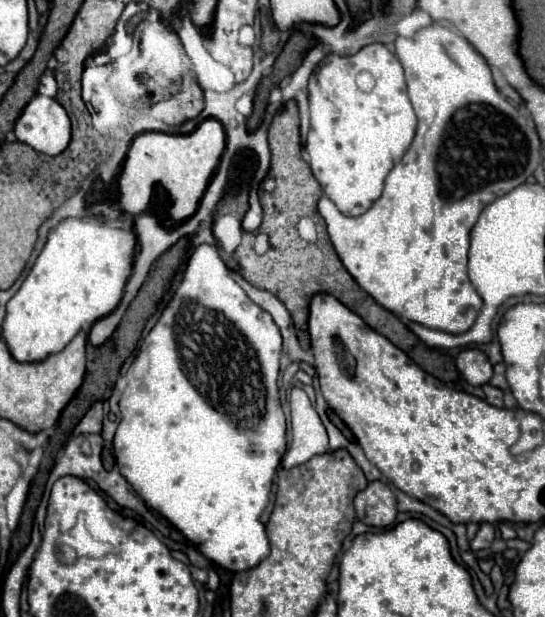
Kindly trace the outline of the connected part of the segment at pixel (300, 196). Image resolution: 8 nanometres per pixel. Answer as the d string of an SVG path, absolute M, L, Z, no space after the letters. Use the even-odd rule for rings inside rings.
M288 100L276 112L276 116L274 116L274 120L270 124L268 144L270 144L270 152L272 152L270 174L276 178L276 190L272 194L268 194L268 196L260 194L260 204L264 208L264 222L260 224L260 228L256 232L262 232L262 234L270 236L270 250L266 254L262 254L262 256L256 256L256 252L252 248L256 232L244 232L242 242L236 248L236 252L234 252L236 258L232 258L236 268L238 268L238 272L252 286L256 286L260 290L274 292L274 296L278 296L278 300L282 300L282 304L292 314L292 320L294 320L294 326L296 326L296 334L298 334L298 340L300 340L302 348L310 348L310 344L306 344L308 304L310 304L314 294L326 292L326 294L336 296L354 314L362 316L362 320L372 330L376 330L378 334L386 336L394 346L402 348L422 370L434 374L442 382L458 380L458 370L456 370L454 358L448 356L448 354L442 354L438 350L432 350L432 348L428 348L428 356L426 356L426 344L422 344L422 340L418 340L418 336L414 336L414 334L410 334L410 348L408 348L408 328L400 322L400 318L396 318L392 312L388 312L382 306L378 306L372 300L372 296L368 296L362 288L358 288L354 278L346 272L346 268L338 260L338 254L334 252L334 248L330 244L330 238L326 234L326 224L324 224L322 216L316 212L316 202L322 196L322 186L312 176L310 166L302 160L300 118L298 118L298 104L294 100ZM304 216L312 218L314 224L318 226L318 242L314 242L314 244L310 244L310 242L306 242L306 240L302 240L298 236L296 220L300 220Z

